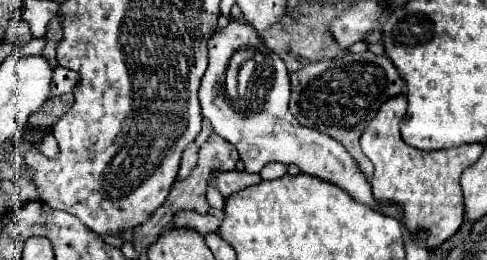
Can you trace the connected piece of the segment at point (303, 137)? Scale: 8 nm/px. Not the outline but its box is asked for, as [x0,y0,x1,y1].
[199,21,401,221]

